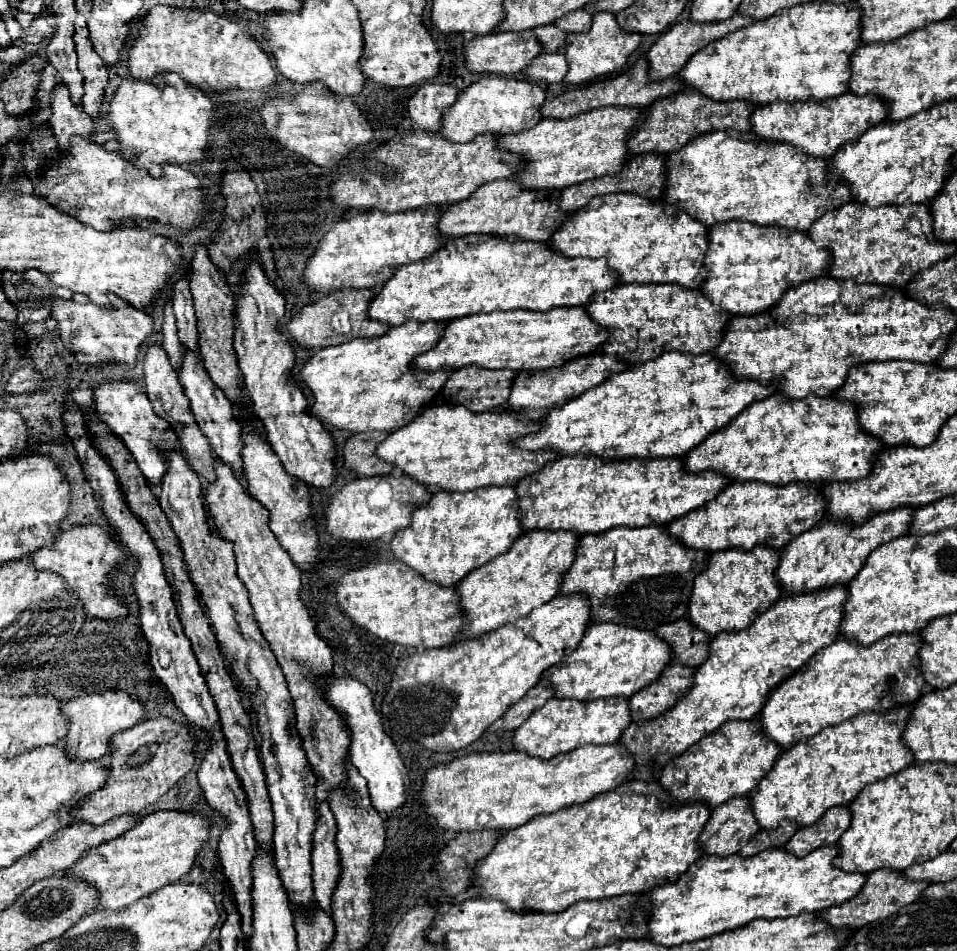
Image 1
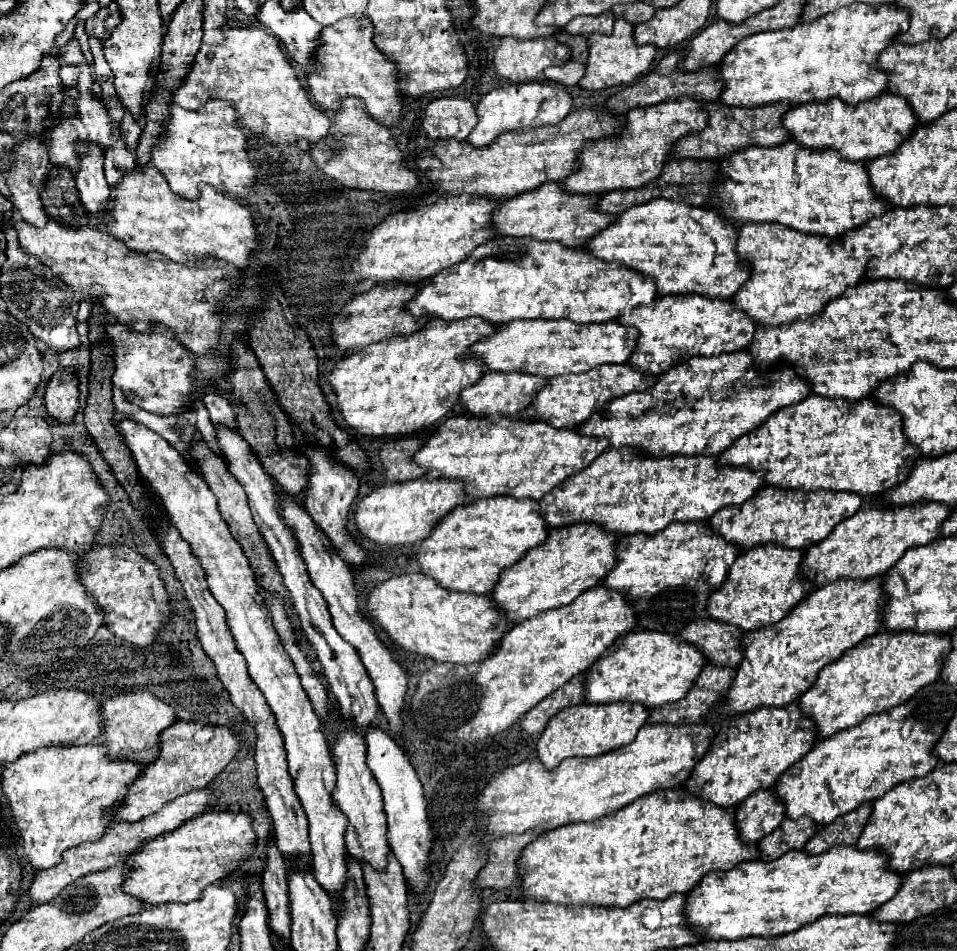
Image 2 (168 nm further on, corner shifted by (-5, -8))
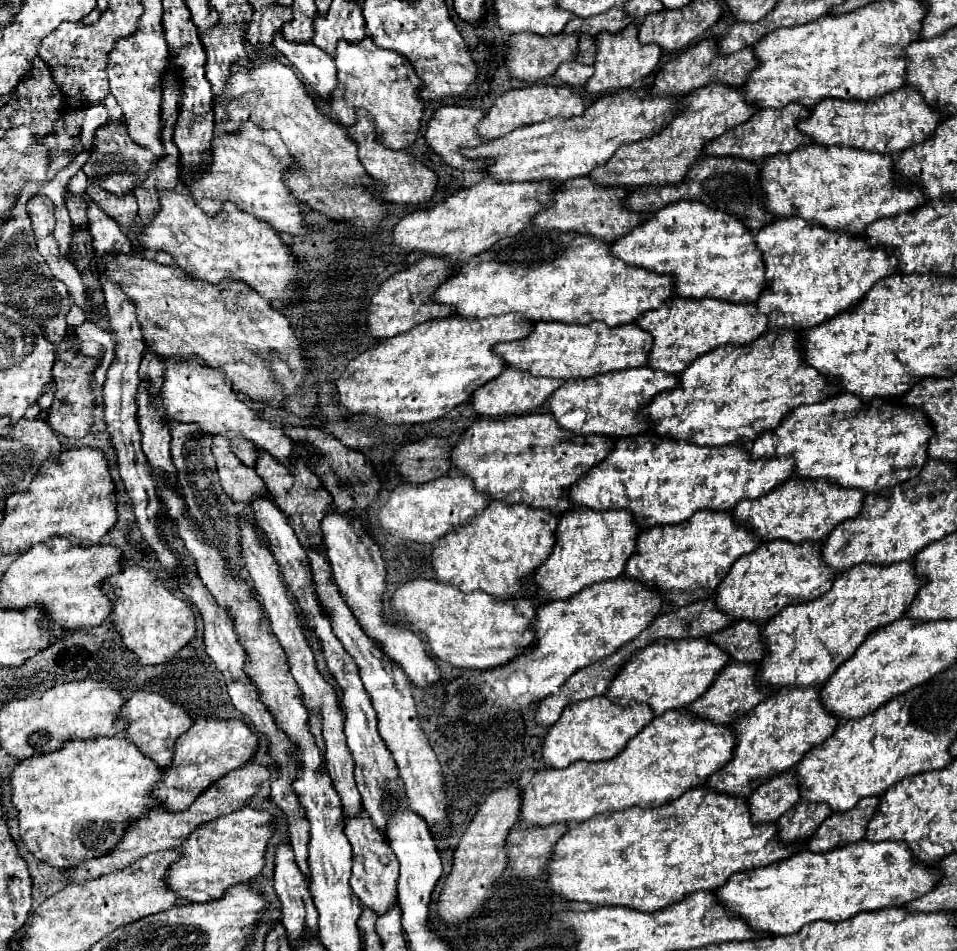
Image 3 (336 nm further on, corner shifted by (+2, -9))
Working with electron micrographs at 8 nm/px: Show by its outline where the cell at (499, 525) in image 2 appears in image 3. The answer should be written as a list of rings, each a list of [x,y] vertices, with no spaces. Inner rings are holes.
[[[493,500],[487,508],[477,512],[471,524],[455,528],[435,542],[431,552],[435,580],[463,588],[463,592],[481,590],[495,598],[521,594],[523,584],[519,584],[519,580],[529,578],[551,554],[555,528],[557,518],[551,510]]]

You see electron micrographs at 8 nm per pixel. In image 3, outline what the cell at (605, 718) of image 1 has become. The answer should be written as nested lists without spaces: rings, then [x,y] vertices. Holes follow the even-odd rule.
[[[605,696],[569,704],[563,710],[561,718],[549,728],[543,740],[543,746],[541,746],[543,762],[551,768],[567,768],[571,762],[577,762],[577,760],[587,760],[587,762],[609,760],[617,756],[625,748],[625,744],[639,730],[643,730],[653,718],[655,714],[647,704],[631,702],[629,708],[621,708],[609,702]]]

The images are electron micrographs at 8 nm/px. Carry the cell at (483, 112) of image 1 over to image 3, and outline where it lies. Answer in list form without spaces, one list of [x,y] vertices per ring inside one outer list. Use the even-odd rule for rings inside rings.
[[[533,84],[529,88],[515,88],[509,90],[501,96],[497,96],[495,104],[487,110],[487,114],[481,118],[481,122],[477,124],[477,132],[481,138],[491,140],[491,138],[499,138],[505,136],[507,132],[519,128],[519,126],[527,126],[533,122],[543,122],[555,116],[561,118],[571,118],[581,114],[587,108],[587,102],[573,92],[569,86],[559,86],[559,84]]]

